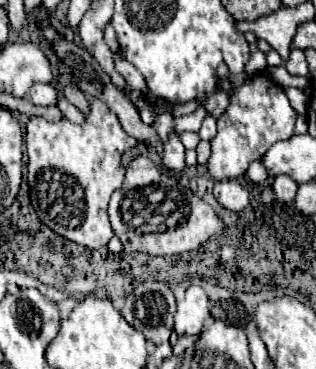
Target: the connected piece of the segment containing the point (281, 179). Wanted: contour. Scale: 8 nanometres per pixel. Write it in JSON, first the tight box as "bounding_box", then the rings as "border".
{"bounding_box":[272,176,298,202],"border":[[[276,176],[272,190],[280,202],[292,202],[298,190],[298,184],[290,176]]]}

